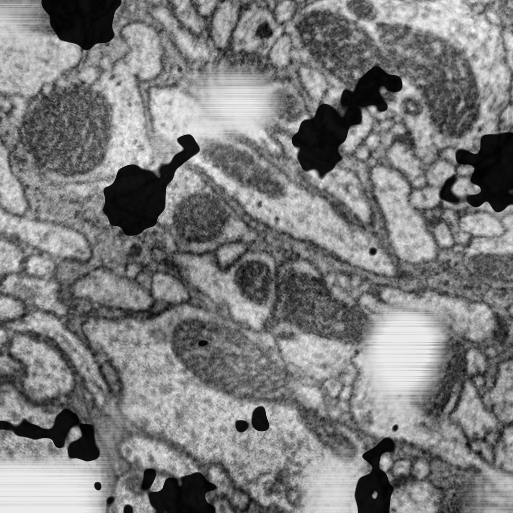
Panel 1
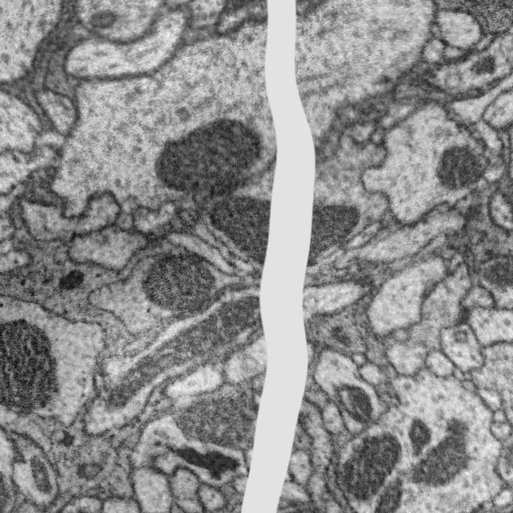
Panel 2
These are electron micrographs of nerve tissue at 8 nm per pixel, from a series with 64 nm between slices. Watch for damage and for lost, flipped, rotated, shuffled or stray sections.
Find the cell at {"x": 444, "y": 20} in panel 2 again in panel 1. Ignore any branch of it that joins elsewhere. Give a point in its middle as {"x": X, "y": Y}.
{"x": 414, "y": 503}

